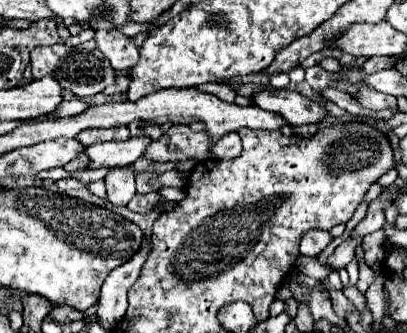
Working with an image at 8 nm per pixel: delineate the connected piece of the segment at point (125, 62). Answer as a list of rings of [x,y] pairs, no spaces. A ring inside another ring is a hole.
[[[97,31],[95,41],[115,71],[129,71],[139,61],[137,45],[121,31]]]

